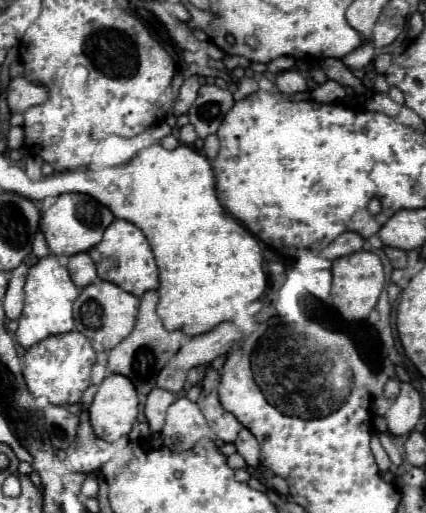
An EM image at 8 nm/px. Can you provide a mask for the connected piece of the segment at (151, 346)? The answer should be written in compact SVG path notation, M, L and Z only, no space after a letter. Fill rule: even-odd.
M151 290L151 292L145 292L141 296L141 306L139 306L139 314L137 314L137 324L135 324L135 330L125 338L121 340L111 352L109 352L109 368L111 372L115 374L123 374L127 376L133 386L137 388L139 394L149 394L155 386L155 378L159 374L159 370L169 364L169 360L177 354L177 350L181 348L181 342L185 338L183 332L167 332L155 312L157 308L157 302L159 302L159 294L157 290Z

